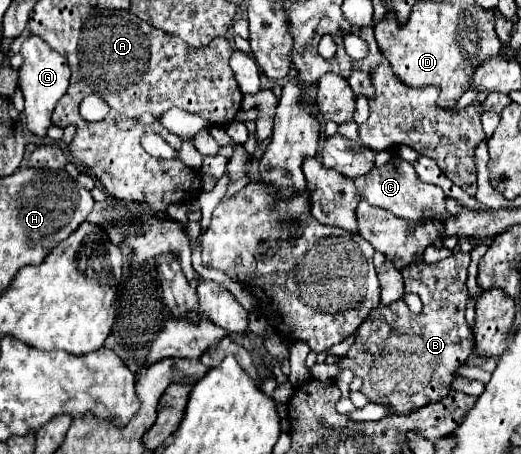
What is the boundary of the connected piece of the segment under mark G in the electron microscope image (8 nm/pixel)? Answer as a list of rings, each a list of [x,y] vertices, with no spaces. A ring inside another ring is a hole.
[[[30,33],[20,49],[20,55],[24,59],[20,71],[18,71],[18,85],[24,93],[24,101],[26,101],[26,109],[24,109],[24,117],[26,117],[26,125],[34,135],[44,137],[46,129],[50,127],[50,117],[52,111],[56,107],[56,103],[66,95],[68,89],[68,81],[70,81],[70,67],[66,63],[66,59],[54,51],[42,37]]]

